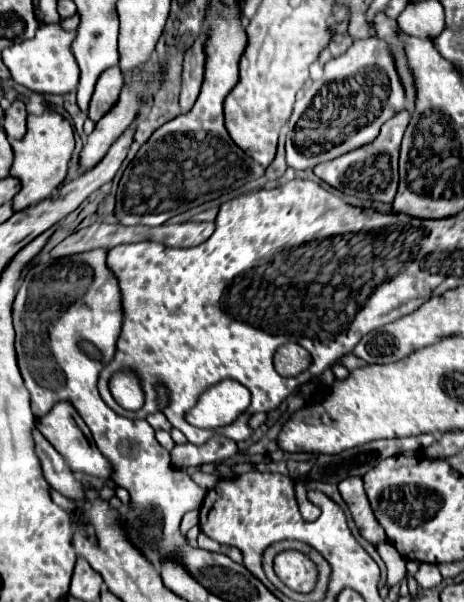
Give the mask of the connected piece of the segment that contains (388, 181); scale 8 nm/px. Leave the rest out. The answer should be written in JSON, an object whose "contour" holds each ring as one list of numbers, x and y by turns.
{"contour":[[402,110,400,114,396,114,396,118,390,118,382,126,382,132,376,138,376,142,362,146,360,150,352,150,336,160,318,164,314,168,314,174,344,194,364,198,364,200,392,202,392,198,396,196,396,186,398,186,398,150,400,150,400,142,402,142,404,130,408,126,408,120,410,120,410,114,406,110]]}

